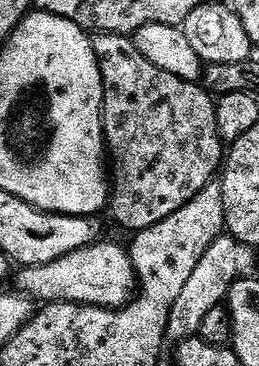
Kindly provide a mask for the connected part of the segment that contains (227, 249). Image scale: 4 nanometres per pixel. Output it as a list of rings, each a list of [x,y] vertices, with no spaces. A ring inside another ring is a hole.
[[[223,235],[211,243],[208,251],[204,251],[204,255],[200,255],[200,263],[196,263],[196,271],[192,271],[188,284],[180,290],[176,303],[172,303],[166,328],[167,342],[177,343],[198,336],[200,323],[204,323],[208,311],[212,311],[212,307],[216,307],[219,303],[225,302],[229,298],[231,287],[239,280],[238,264],[242,261],[241,252],[243,253],[243,250],[233,237]]]

